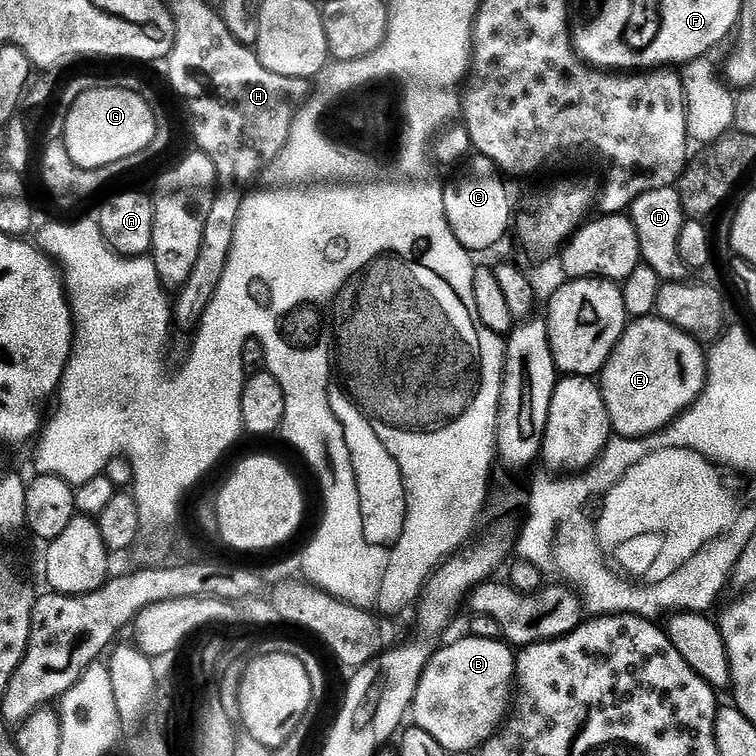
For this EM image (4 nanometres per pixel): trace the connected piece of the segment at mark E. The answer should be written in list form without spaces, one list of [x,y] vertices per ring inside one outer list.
[[[659,315],[632,320],[624,329],[622,338],[614,346],[610,358],[599,373],[600,393],[606,402],[612,431],[620,438],[652,436],[668,427],[681,412],[687,412],[704,391],[706,379],[706,352],[699,340],[687,336],[681,328],[660,319]]]

